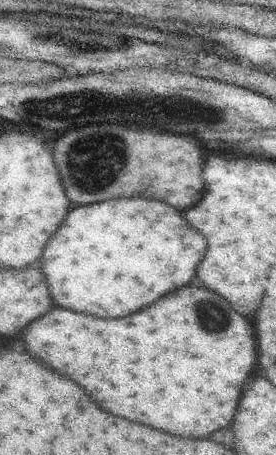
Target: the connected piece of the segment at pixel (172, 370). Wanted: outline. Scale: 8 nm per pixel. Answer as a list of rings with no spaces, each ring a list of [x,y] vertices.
[[[185,286],[177,294],[161,298],[155,306],[119,320],[99,320],[55,308],[33,322],[31,346],[27,344],[27,332],[23,340],[29,356],[33,352],[37,362],[73,380],[105,412],[181,438],[207,438],[215,430],[231,424],[245,378],[251,374],[251,366],[255,366],[257,358],[255,328],[239,316],[229,302],[223,302],[219,294],[193,286]]]

